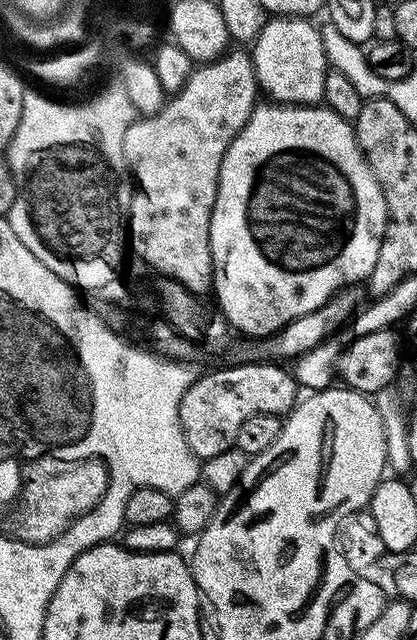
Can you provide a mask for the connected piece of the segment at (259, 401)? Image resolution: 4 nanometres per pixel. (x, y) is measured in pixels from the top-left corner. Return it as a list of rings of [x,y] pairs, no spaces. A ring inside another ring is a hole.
[[[232,362],[229,368],[205,371],[189,386],[182,394],[180,425],[197,460],[203,462],[214,458],[214,454],[222,454],[222,450],[236,447],[238,429],[246,418],[254,418],[254,414],[283,417],[296,407],[296,378],[283,367],[287,368],[280,362]]]

